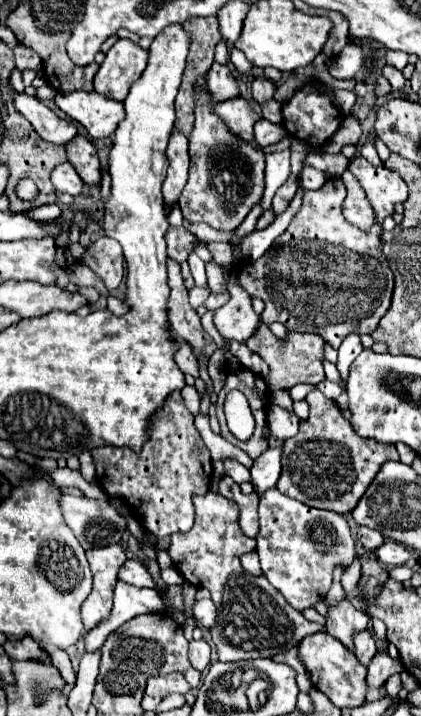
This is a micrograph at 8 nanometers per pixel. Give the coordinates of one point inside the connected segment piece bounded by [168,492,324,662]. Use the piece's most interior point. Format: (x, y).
(254, 621)

